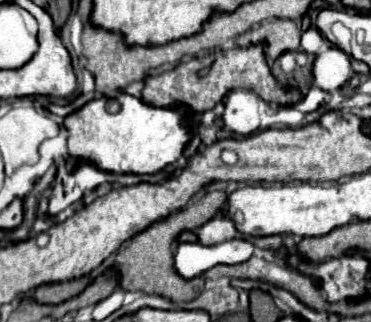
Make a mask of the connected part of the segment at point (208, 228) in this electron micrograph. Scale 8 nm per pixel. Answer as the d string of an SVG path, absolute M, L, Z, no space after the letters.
M226 215L212 217L208 223L204 223L202 227L196 229L196 235L198 235L198 241L202 245L218 245L224 241L242 237L238 233L238 229L234 227L234 223L230 221L230 217L226 217Z

